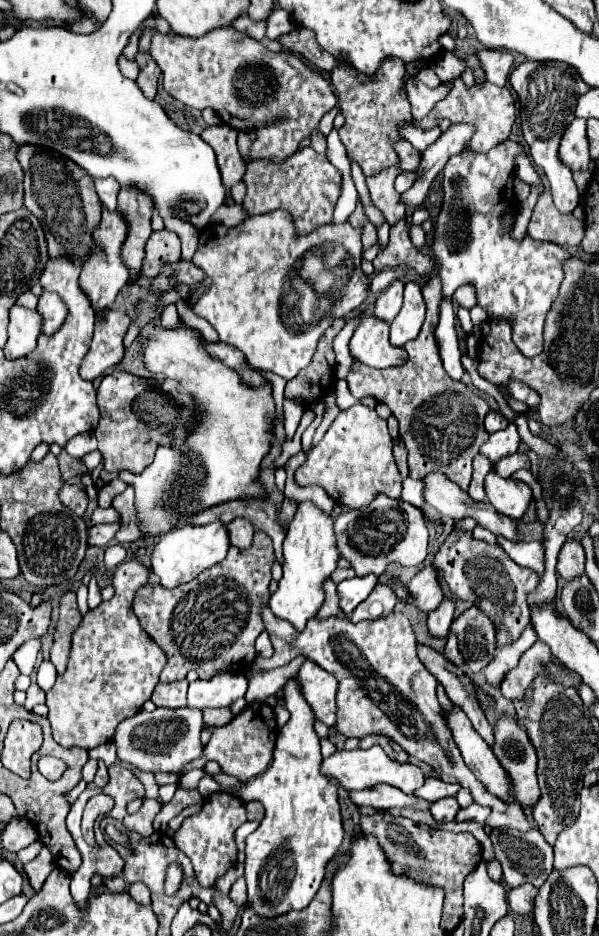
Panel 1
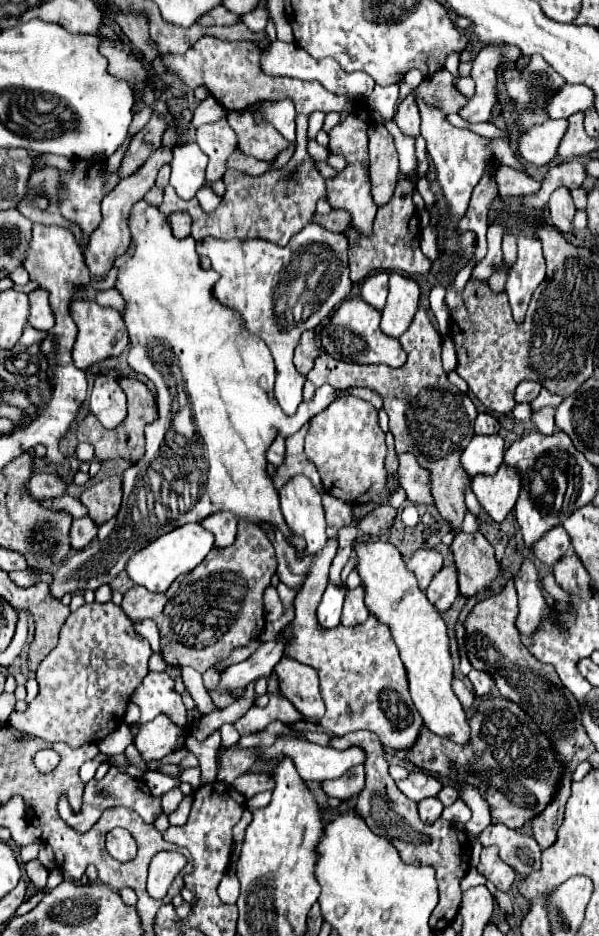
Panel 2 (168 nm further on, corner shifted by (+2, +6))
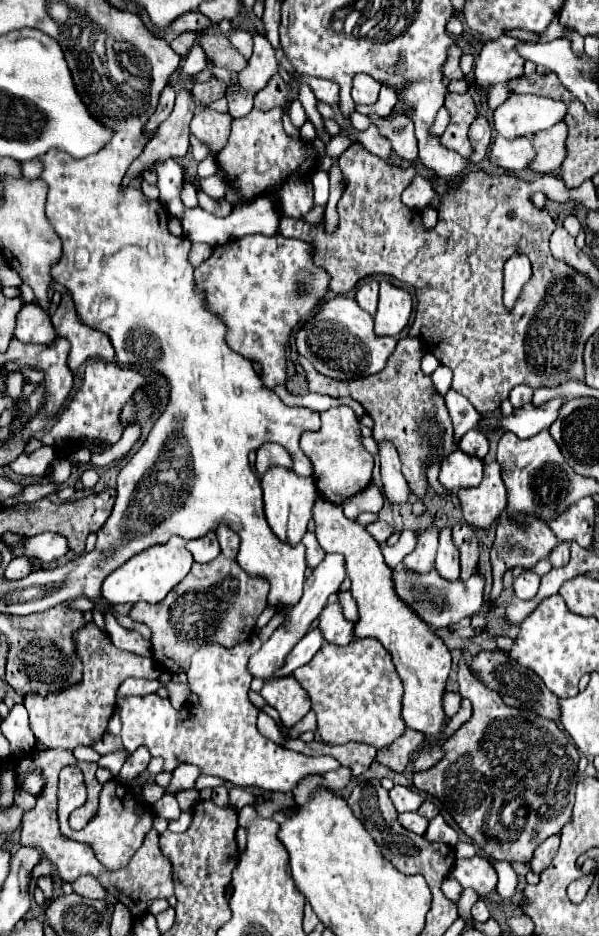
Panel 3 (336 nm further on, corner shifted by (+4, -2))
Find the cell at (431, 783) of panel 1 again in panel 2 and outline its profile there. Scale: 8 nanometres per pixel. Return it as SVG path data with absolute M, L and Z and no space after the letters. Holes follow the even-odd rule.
M411 771L405 779L397 781L397 787L411 801L421 801L427 797L435 797L443 785L425 771Z

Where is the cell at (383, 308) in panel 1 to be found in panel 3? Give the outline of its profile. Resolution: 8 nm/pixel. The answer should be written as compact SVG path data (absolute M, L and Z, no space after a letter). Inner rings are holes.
M377 279L365 281L365 283L357 289L357 293L355 293L355 301L357 301L359 307L365 309L369 315L375 315L377 303L379 303L379 281L377 281Z

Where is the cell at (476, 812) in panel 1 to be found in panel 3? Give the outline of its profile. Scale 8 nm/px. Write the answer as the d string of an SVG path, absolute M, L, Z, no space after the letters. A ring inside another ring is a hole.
M437 815L435 819L429 821L429 827L427 827L425 837L427 837L429 841L441 841L441 843L447 843L447 845L455 847L455 843L457 843L457 829L451 827L451 825L443 819L443 815Z

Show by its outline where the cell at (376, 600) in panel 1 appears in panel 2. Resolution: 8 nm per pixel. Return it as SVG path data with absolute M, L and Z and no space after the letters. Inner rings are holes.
M361 587L347 591L345 603L343 603L343 613L341 613L341 625L353 627L353 625L363 623L367 617L369 617L369 611L365 611Z

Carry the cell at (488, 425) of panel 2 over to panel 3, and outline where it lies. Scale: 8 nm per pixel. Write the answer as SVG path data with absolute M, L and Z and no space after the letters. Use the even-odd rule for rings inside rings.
M471 429L469 433L465 433L459 441L459 449L469 453L469 455L477 455L479 459L483 459L489 451L489 441L487 435L483 435L483 431L475 431Z

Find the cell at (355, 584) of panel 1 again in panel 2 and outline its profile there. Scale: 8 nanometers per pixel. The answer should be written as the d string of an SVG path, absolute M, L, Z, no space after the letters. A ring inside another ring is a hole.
M327 585L323 599L317 607L317 623L323 629L331 629L339 625L341 619L341 607L343 607L343 599L345 599L345 587L335 587L335 585Z

